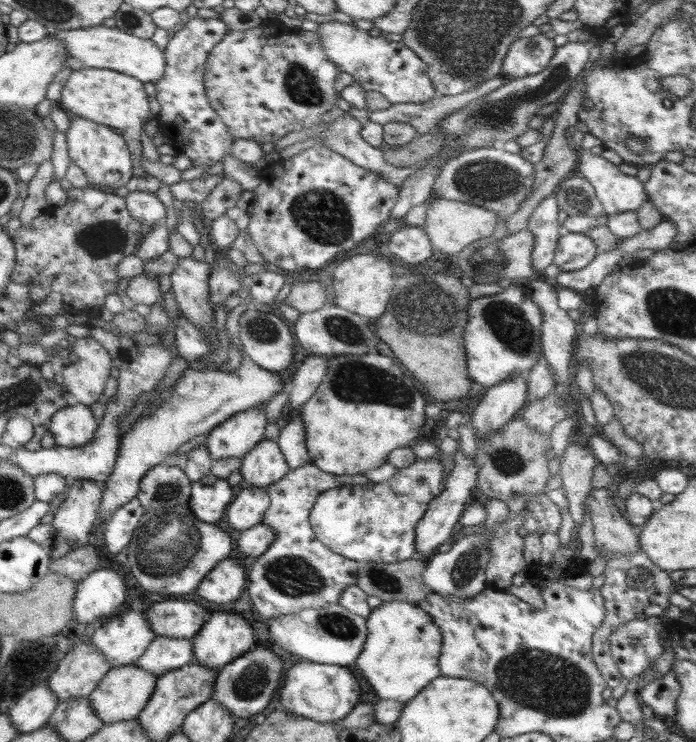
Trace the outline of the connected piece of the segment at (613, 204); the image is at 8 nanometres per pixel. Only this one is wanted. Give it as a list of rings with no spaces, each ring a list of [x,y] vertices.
[[[588,149],[578,150],[575,174],[588,179],[606,216],[636,212],[647,200],[645,186],[637,177],[624,174],[618,166]]]

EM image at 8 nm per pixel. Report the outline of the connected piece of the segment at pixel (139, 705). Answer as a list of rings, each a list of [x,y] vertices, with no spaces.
[[[136,664],[111,668],[103,676],[102,681],[96,685],[92,694],[88,696],[90,708],[102,720],[103,725],[122,722],[122,720],[135,720],[140,715],[140,711],[142,711],[148,699],[150,699],[152,691],[156,687],[156,680],[157,678],[154,674],[148,674],[146,670],[142,670]]]

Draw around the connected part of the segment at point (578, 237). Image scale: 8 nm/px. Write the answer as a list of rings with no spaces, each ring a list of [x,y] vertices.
[[[562,232],[557,242],[553,263],[562,271],[584,268],[598,253],[594,241],[584,233]]]

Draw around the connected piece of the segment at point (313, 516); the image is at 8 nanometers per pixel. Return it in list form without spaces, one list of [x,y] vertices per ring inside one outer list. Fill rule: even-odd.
[[[436,455],[427,460],[416,459],[391,478],[370,487],[348,485],[325,490],[318,495],[309,514],[315,538],[332,552],[358,563],[395,563],[418,558],[414,528],[425,516],[429,502],[442,492],[447,468]]]

